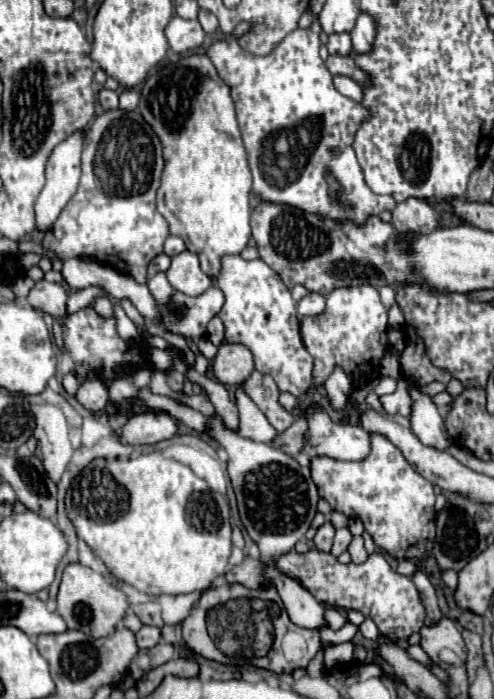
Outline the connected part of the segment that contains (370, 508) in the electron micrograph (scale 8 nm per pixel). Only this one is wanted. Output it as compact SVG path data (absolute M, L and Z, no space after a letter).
M372 434L370 442L372 452L360 462L324 460L324 456L312 458L312 480L318 494L330 502L332 510L348 518L360 518L374 544L390 556L398 560L424 560L432 552L436 532L434 486L404 460L402 452L390 440Z

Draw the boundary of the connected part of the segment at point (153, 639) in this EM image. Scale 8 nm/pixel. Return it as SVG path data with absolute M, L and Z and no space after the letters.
M142 626L136 632L136 644L138 644L140 650L156 646L160 638L162 638L162 634L160 634L160 628L156 628L156 626Z

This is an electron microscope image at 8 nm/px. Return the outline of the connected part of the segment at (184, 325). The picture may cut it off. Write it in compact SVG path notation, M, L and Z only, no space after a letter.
M212 286L208 292L202 292L200 296L192 298L182 292L174 292L170 302L160 308L162 326L178 336L184 336L188 340L196 340L204 336L206 324L212 316L220 312L224 304L224 294L220 288Z

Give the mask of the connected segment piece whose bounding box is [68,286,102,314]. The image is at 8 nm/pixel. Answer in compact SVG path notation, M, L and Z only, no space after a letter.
M90 286L90 288L84 288L80 292L74 292L70 294L70 300L68 300L68 314L74 314L86 306L90 306L98 296L102 296L102 290L96 288L96 286Z

